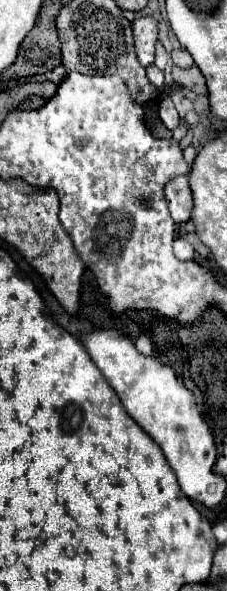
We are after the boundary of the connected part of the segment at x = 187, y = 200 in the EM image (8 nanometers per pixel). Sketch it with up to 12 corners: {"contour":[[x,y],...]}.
{"contour":[[187,176],[165,186],[173,220],[187,222],[191,198]]}

